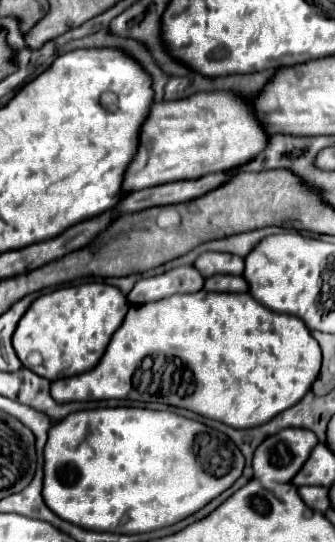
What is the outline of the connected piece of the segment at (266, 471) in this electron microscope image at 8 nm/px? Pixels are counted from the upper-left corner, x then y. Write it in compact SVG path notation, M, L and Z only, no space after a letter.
M286 428L268 436L254 452L254 478L290 482L308 460L318 438L310 430Z

